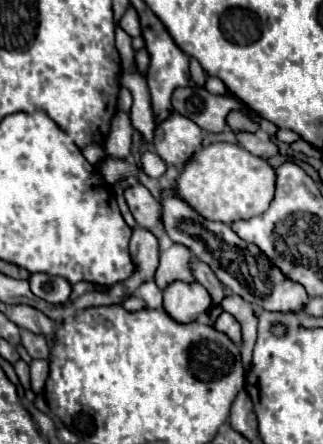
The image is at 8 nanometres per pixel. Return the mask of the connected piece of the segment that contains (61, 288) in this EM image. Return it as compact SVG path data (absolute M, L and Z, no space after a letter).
M34 273L32 283L48 283L48 301L50 303L66 303L70 297L70 283L64 277L48 275L48 273Z

